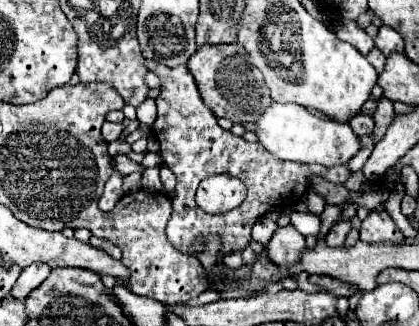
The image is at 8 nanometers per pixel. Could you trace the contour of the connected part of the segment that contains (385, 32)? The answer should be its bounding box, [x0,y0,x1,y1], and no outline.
[375,25,403,55]

